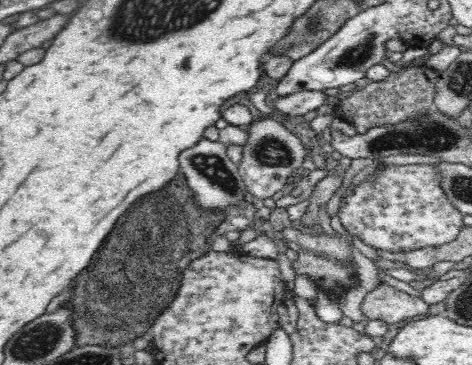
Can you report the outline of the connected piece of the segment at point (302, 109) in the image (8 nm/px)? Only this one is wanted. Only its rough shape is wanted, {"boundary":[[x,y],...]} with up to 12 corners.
{"boundary":[[298,91],[269,98],[269,104],[288,116],[306,115],[334,103],[322,91]]}

